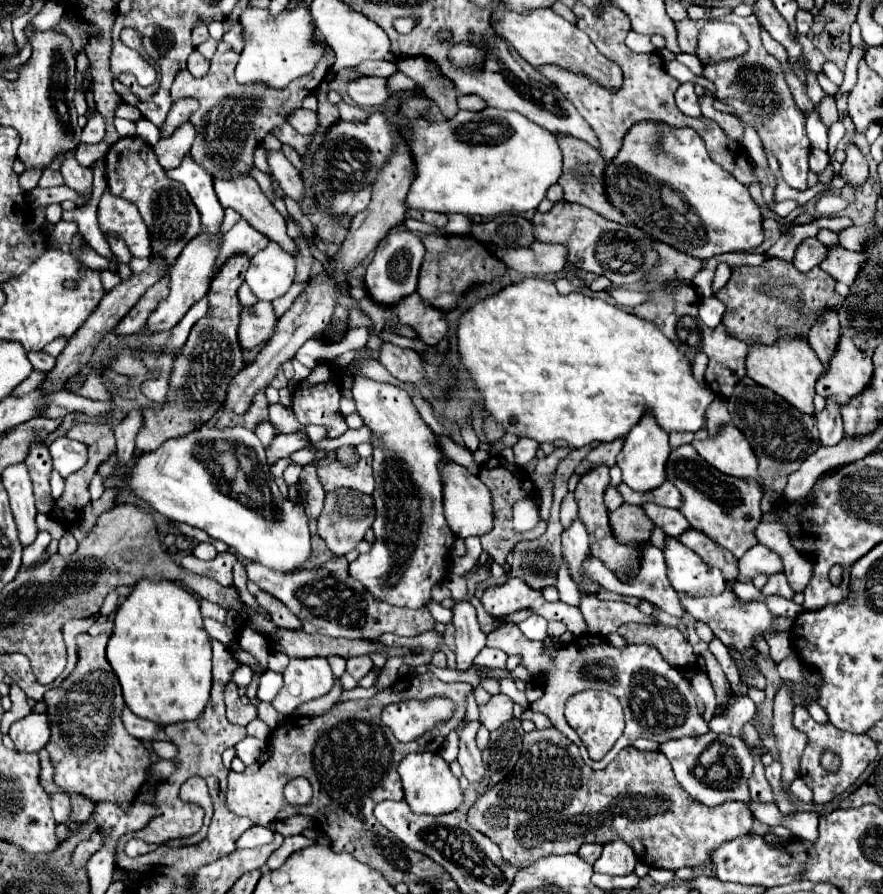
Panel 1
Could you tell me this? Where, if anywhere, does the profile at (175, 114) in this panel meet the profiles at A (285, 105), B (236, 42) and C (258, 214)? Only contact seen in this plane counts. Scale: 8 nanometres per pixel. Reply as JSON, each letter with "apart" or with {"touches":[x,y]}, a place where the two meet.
{"A":{"touches":[189,97]},"B":"apart","C":"apart"}

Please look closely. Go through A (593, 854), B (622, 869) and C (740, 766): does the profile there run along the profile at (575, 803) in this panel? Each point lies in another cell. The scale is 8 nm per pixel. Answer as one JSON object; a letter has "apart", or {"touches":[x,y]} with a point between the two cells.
{"A":{"touches":[588,843]},"B":{"touches":[624,842]},"C":{"touches":[687,791]}}

